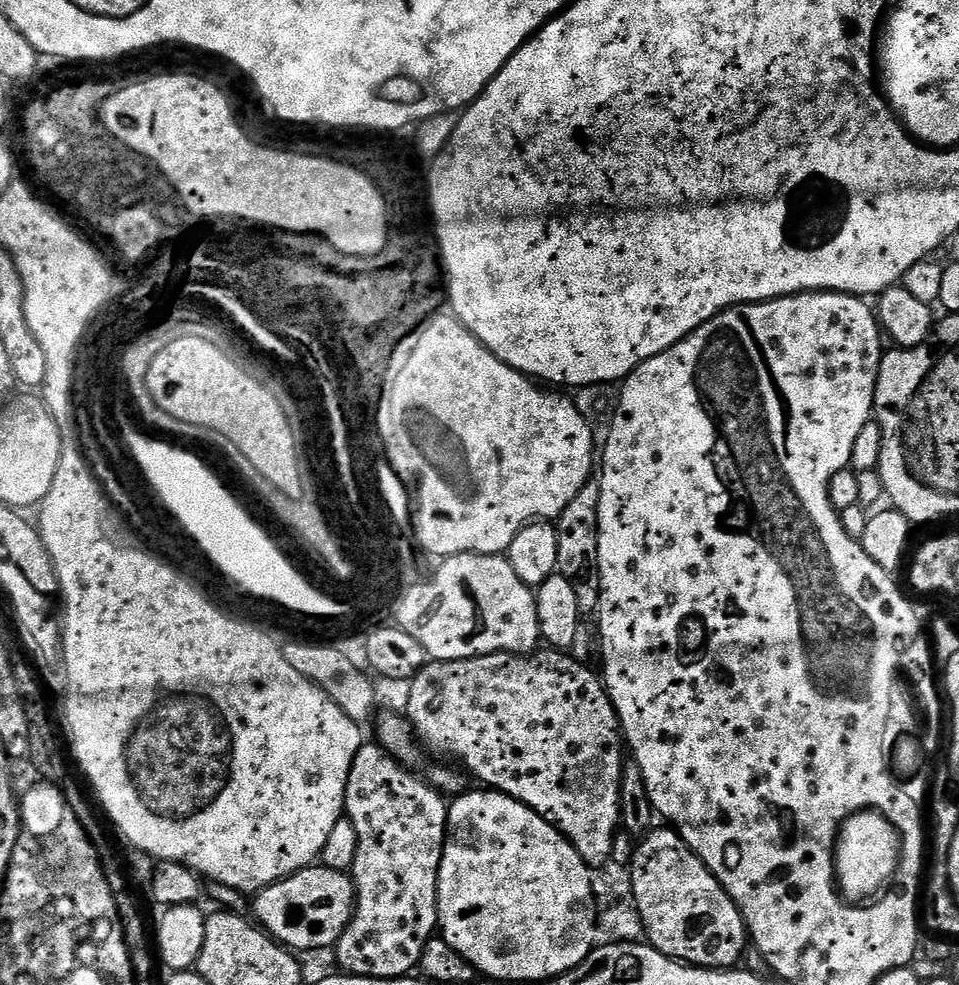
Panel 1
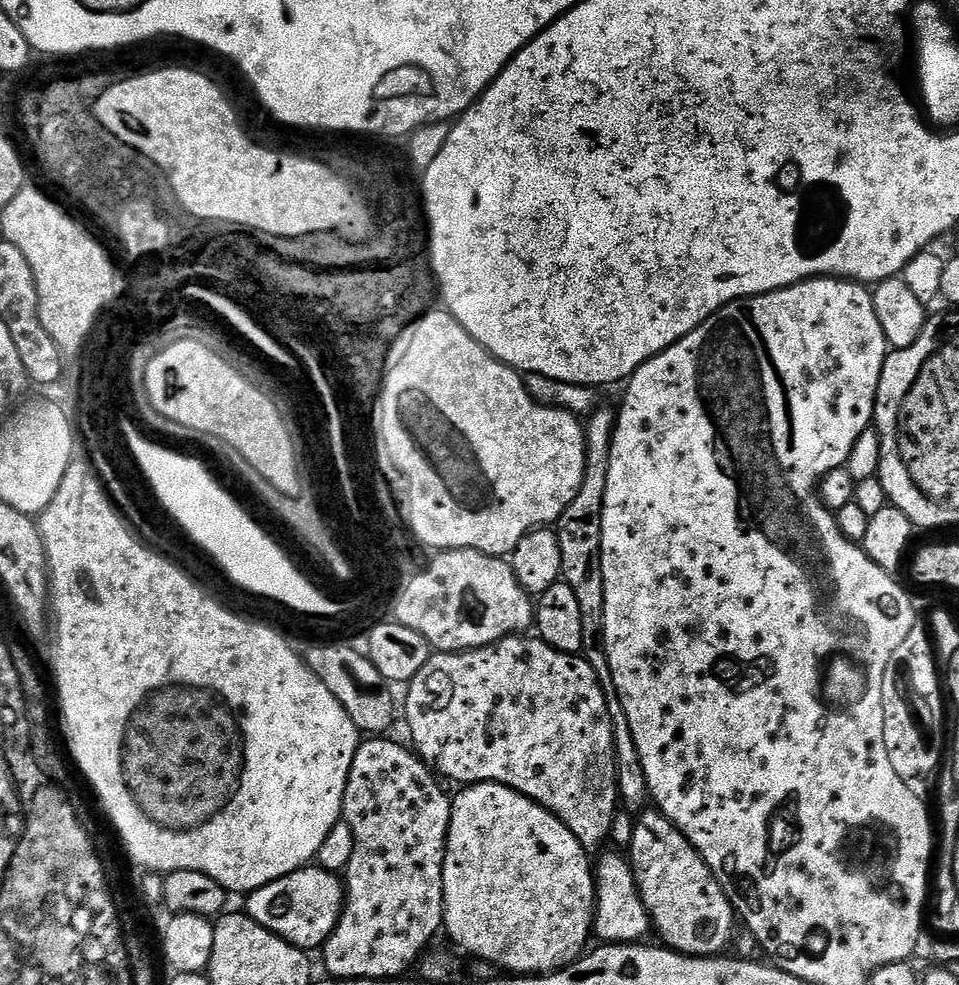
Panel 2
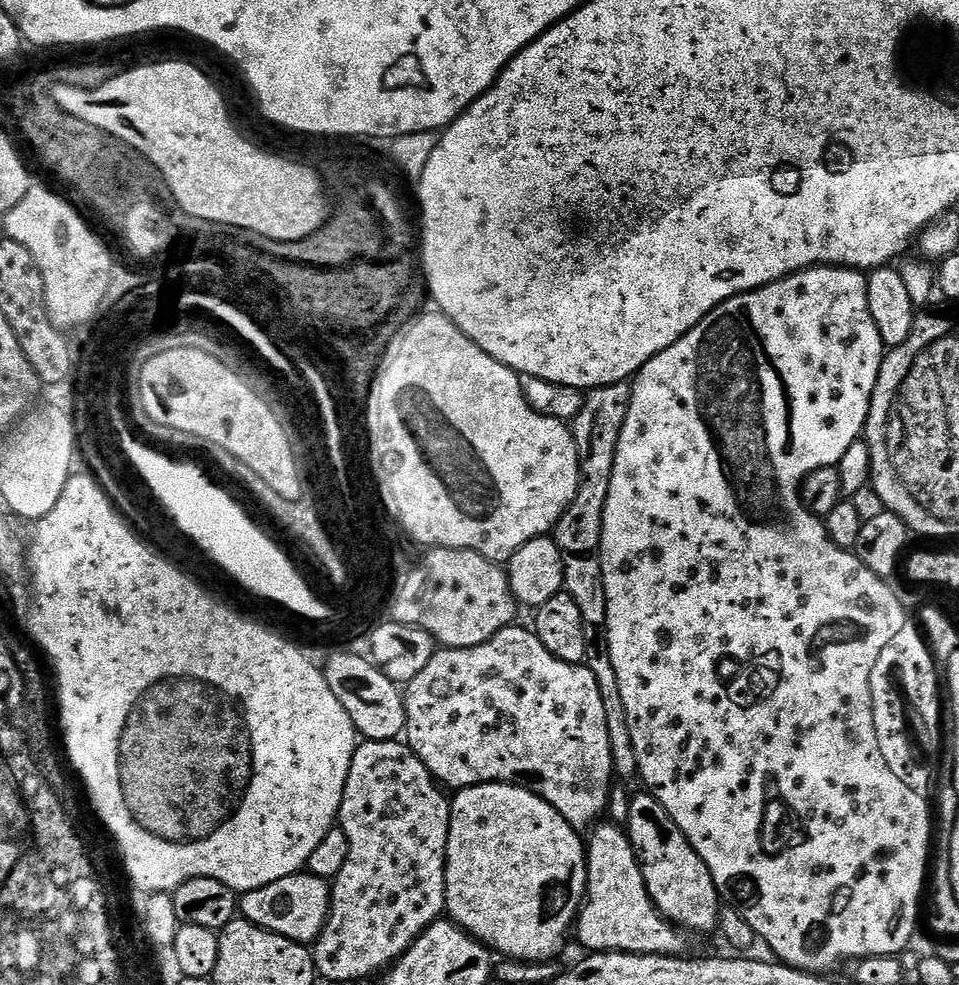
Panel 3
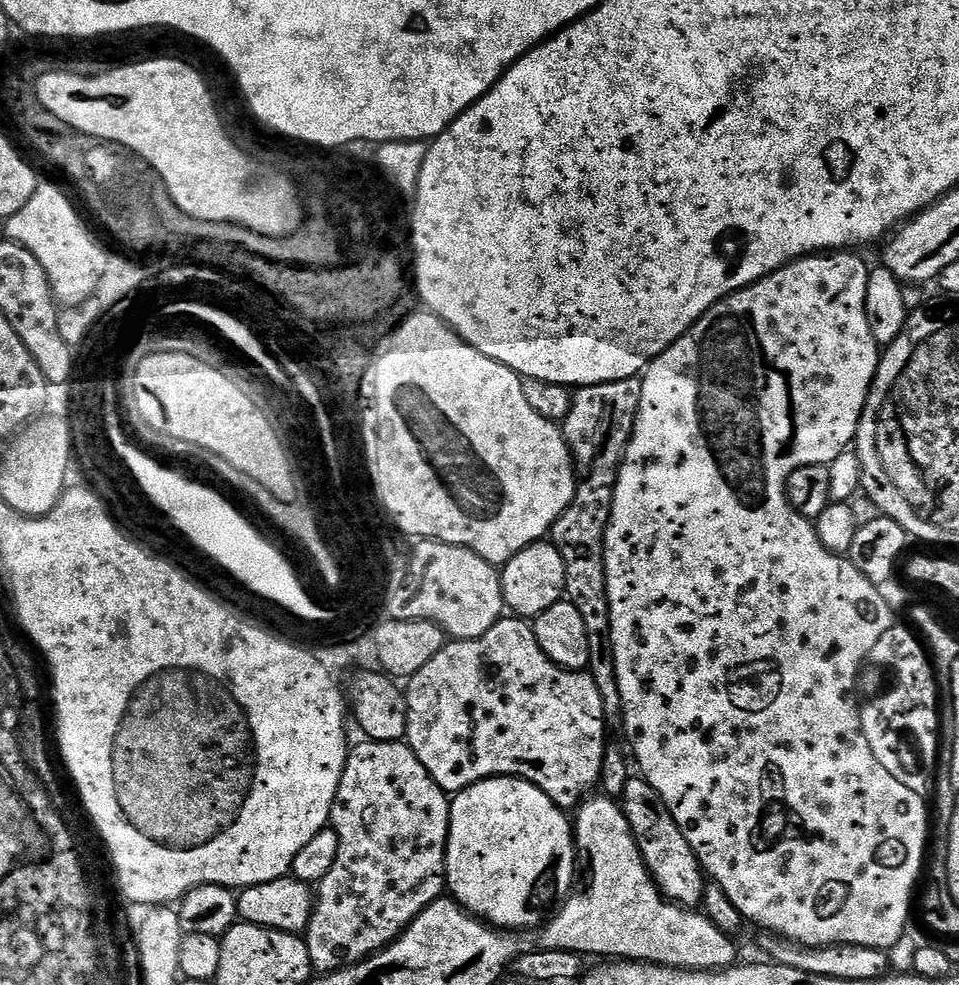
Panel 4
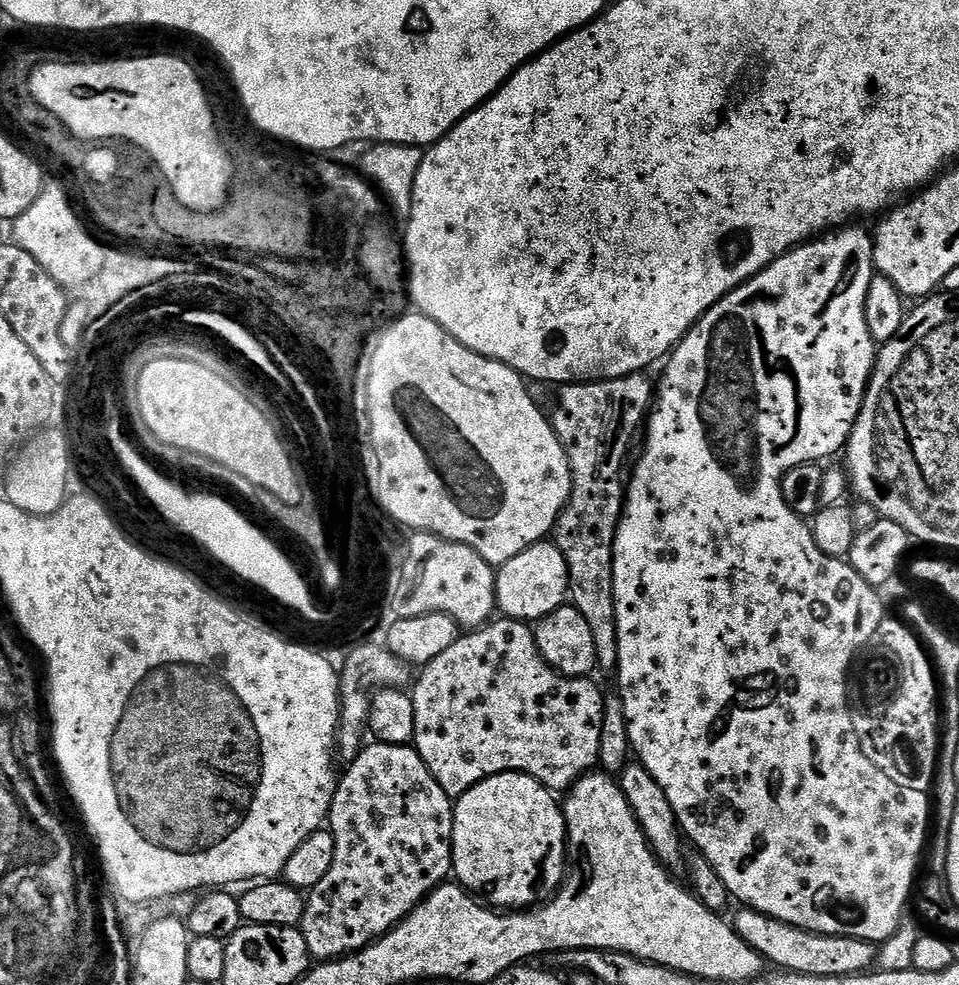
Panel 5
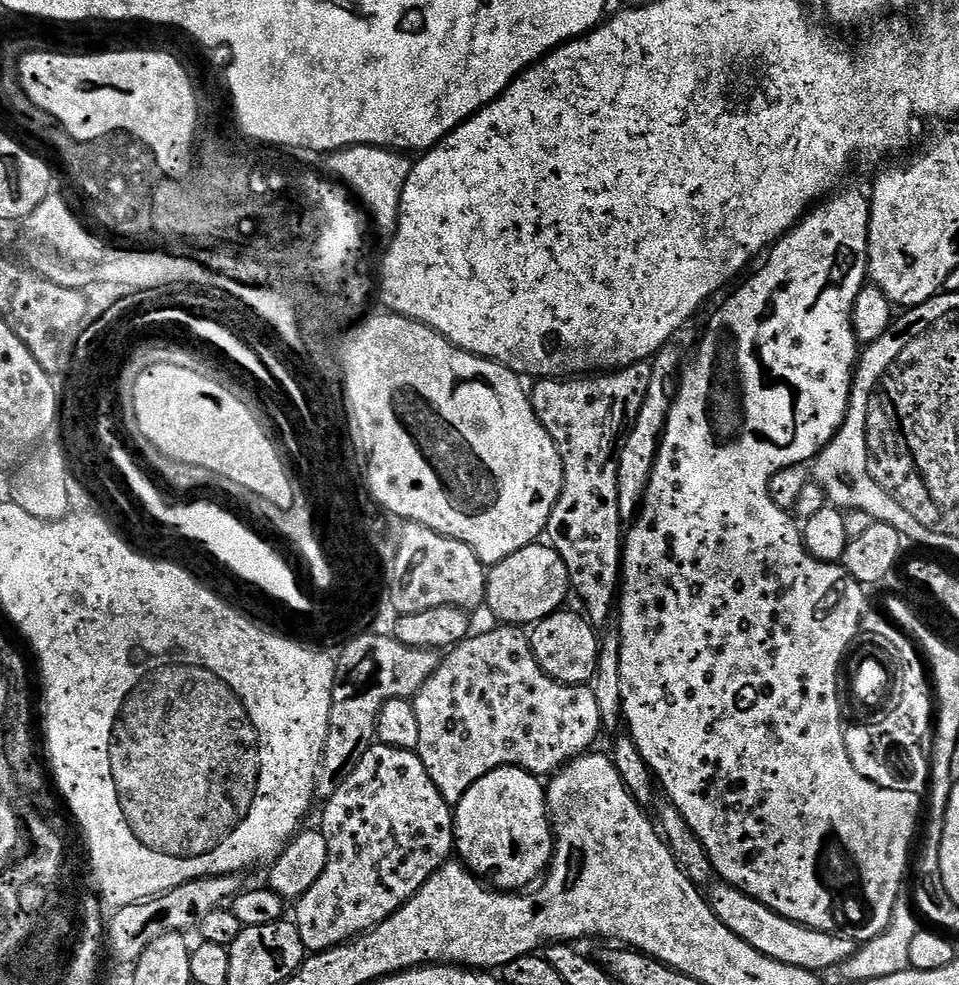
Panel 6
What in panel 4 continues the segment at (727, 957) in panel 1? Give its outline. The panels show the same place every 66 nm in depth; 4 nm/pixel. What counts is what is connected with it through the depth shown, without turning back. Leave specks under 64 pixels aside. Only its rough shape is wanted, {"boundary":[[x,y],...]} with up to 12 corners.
{"boundary":[[629,778],[622,807],[660,892],[695,909],[706,873],[658,790]]}

